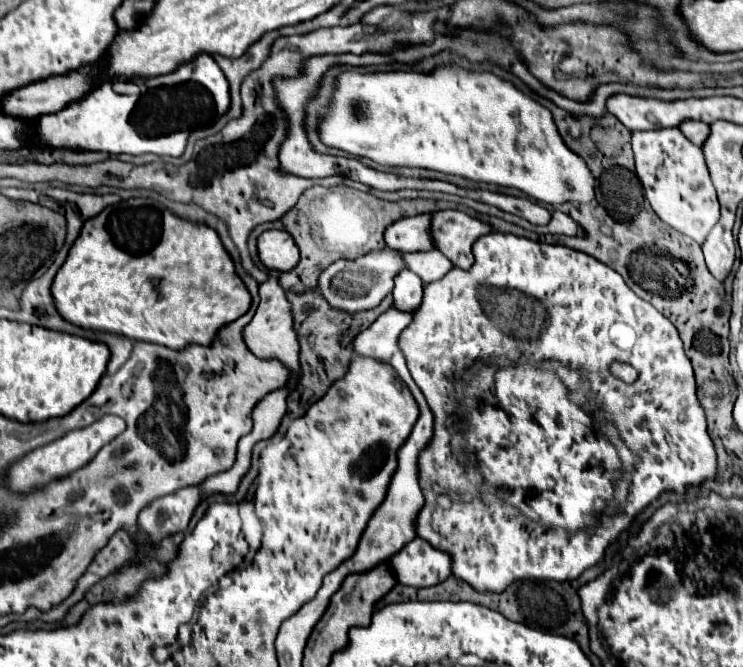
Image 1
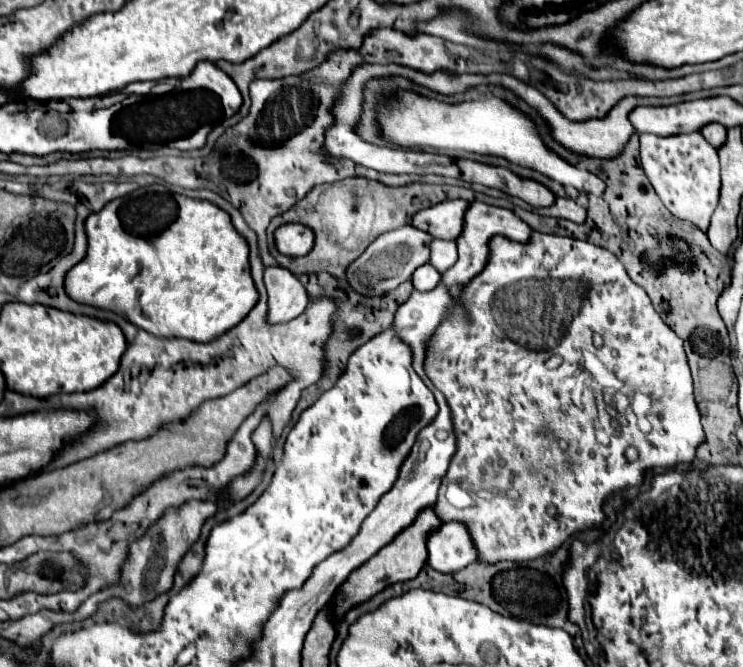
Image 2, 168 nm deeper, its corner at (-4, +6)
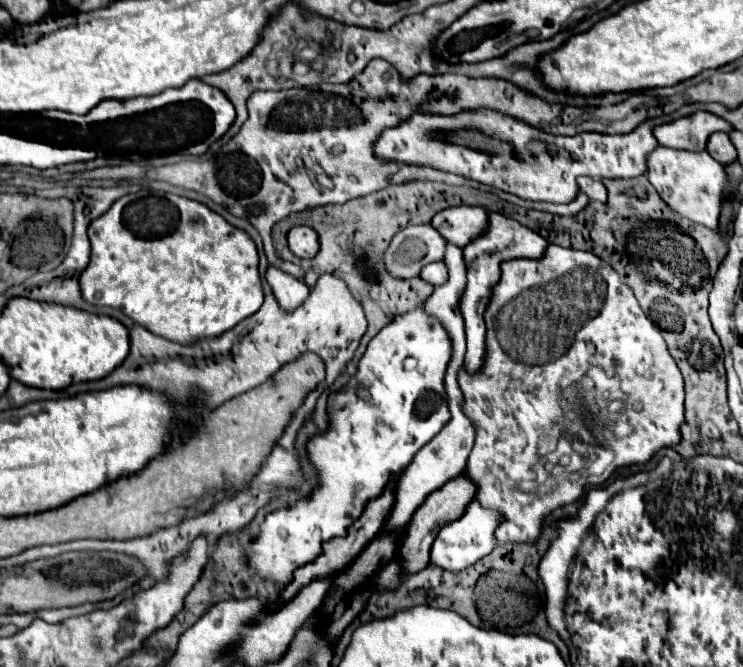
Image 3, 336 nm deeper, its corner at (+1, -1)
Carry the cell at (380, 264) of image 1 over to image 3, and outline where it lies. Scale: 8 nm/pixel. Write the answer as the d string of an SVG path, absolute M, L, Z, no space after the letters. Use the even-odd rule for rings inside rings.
M428 224L408 226L408 228L404 228L402 232L398 232L398 234L392 238L392 242L388 244L388 248L386 248L386 252L384 252L386 272L388 272L392 278L396 278L396 280L414 278L414 276L420 274L420 270L422 270L426 264L442 260L444 246L446 246L446 240L444 240L434 228L430 228Z

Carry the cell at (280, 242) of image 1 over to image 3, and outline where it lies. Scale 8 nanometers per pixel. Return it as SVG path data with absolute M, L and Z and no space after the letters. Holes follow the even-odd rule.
M294 226L288 232L288 248L298 258L314 258L318 254L318 234L310 226Z

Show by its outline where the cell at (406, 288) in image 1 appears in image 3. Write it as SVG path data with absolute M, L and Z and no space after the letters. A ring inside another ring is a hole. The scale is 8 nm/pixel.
M432 262L426 268L422 268L420 278L432 286L440 286L448 280L448 272L446 272L446 266L442 262Z

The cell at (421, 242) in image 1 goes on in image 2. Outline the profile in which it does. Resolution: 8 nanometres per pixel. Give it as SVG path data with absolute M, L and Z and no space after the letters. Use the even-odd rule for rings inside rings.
M463 199L443 201L439 205L419 211L413 217L411 225L437 239L457 239L463 231L463 213L467 211L467 205L469 201Z

